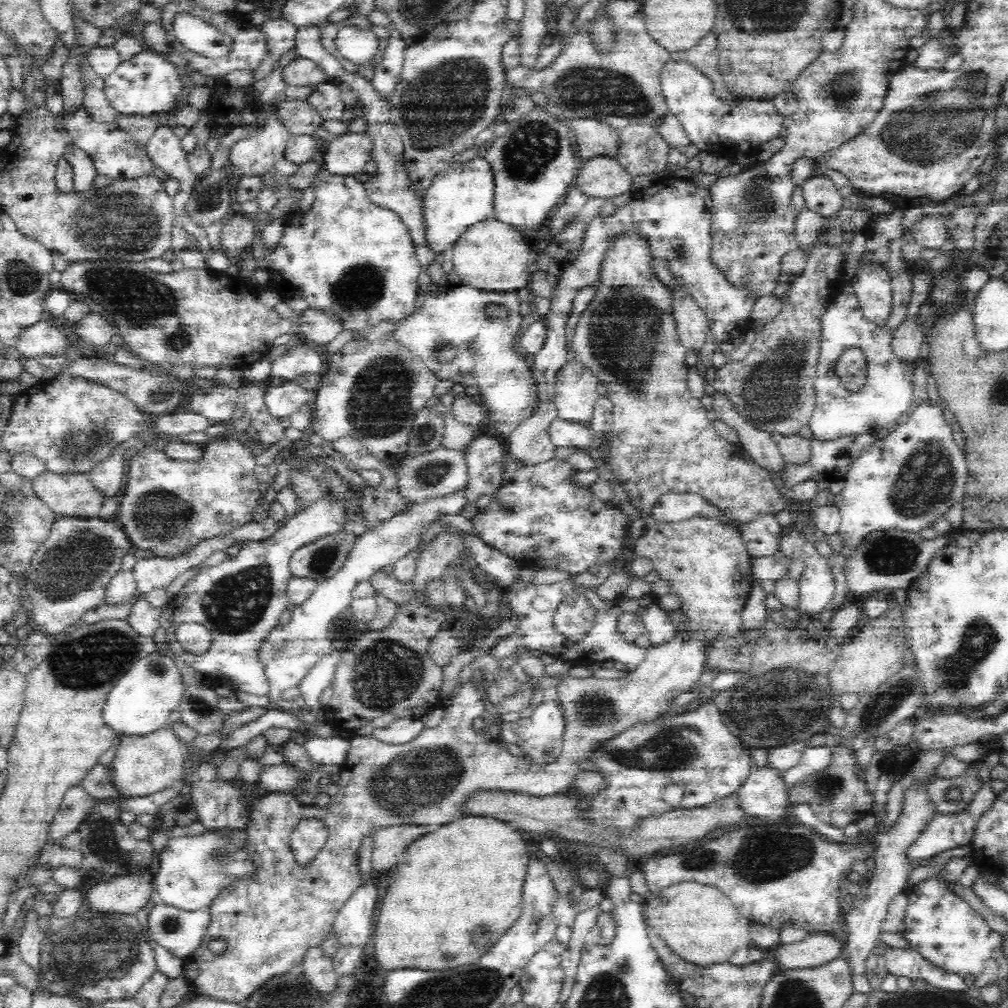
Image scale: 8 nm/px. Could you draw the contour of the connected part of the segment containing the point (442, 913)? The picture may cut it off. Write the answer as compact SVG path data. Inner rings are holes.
M462 816L418 838L389 876L378 914L374 956L380 968L445 970L469 966L486 954L518 920L530 858L530 848L519 831L495 818Z

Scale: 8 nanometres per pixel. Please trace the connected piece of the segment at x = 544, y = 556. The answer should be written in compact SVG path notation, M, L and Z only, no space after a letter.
M507 455L502 484L491 505L471 519L474 536L514 558L520 568L552 568L573 576L596 564L610 565L622 554L629 530L627 515L598 499L590 487L576 484L576 474L566 459L554 457L530 466Z

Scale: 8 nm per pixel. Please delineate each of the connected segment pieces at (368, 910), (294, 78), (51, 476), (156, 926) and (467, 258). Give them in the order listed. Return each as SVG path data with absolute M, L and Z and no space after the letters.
M377 876L372 881L363 880L351 892L333 924L340 946L354 944L366 946L372 934L372 916L378 902Z
M298 57L284 67L282 77L290 87L316 87L319 84L327 83L327 75L323 68L314 60L304 57Z
M46 469L34 478L33 492L58 517L97 518L106 500L87 474L55 474Z
M158 903L148 912L147 922L147 933L153 943L186 960L198 950L208 930L210 907L188 912Z
M498 219L477 222L462 233L454 243L452 254L453 269L462 285L479 290L519 291L530 286L532 270L527 269L532 257L530 242L511 226Z

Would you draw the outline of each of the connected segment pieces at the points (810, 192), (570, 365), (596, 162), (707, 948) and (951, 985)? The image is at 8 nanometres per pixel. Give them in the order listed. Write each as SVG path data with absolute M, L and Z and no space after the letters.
M827 175L810 176L800 186L806 209L833 220L842 209L842 194Z
M580 361L566 362L558 371L555 382L557 417L591 428L594 406L602 392L599 382Z
M596 157L579 169L575 185L587 198L610 199L632 191L630 176L616 158Z
M679 882L662 889L657 895L644 898L643 909L648 930L654 931L682 961L700 965L712 966L723 964L740 950L742 946L751 946L750 926L752 921L744 918L732 902L720 892L717 886L703 885L698 882Z
M887 948L883 955L888 973L897 977L904 976L912 981L924 980L926 985L951 992L968 991L960 976L951 974L929 962L920 952L910 948Z

